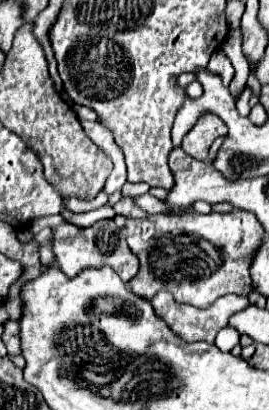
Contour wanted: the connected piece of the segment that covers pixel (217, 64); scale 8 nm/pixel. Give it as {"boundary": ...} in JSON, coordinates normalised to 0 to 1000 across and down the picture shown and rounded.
{"boundary":[[[814,117],[814,122],[799,122],[799,132],[784,132],[784,146],[777,146],[777,156],[770,156],[770,171],[784,171],[784,176],[799,176],[799,180],[814,180],[822,190],[829,190],[829,205],[836,210],[851,210],[851,200],[866,195],[866,161],[859,161],[859,151],[851,151],[851,141],[836,137],[836,127]]]}

